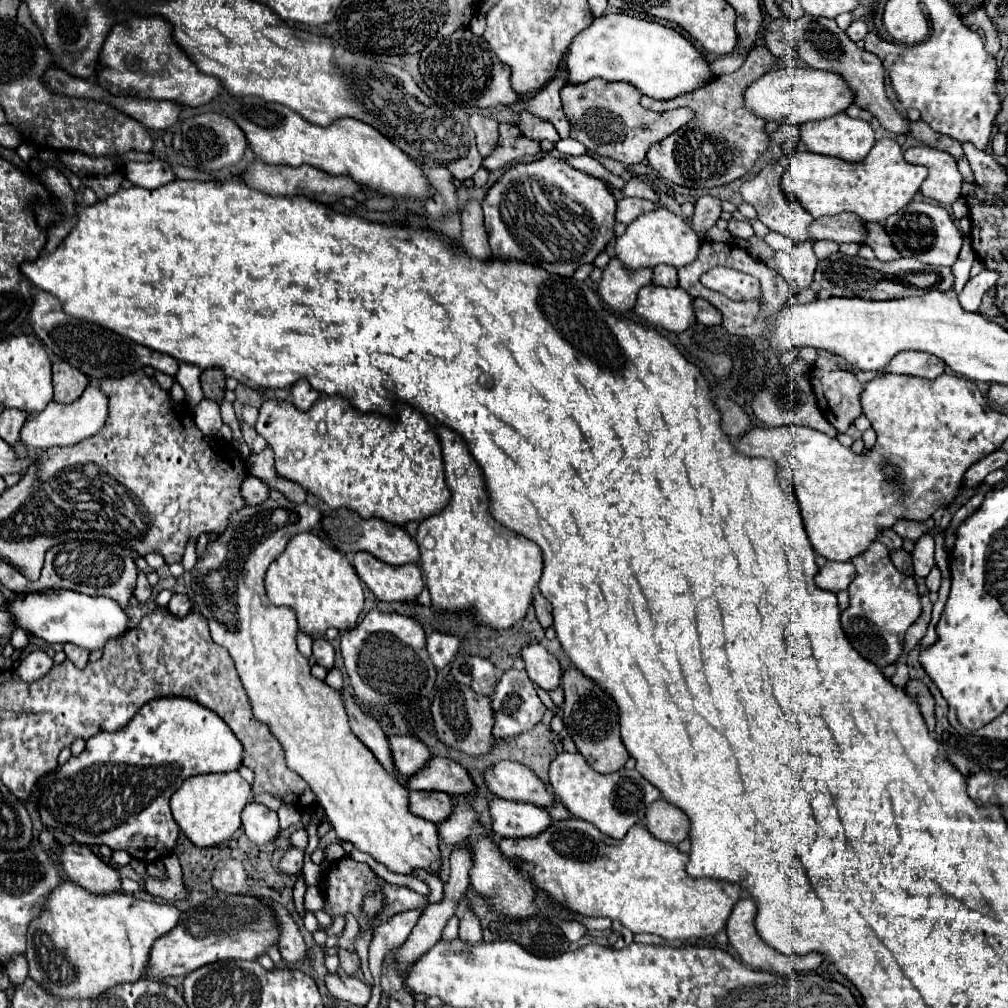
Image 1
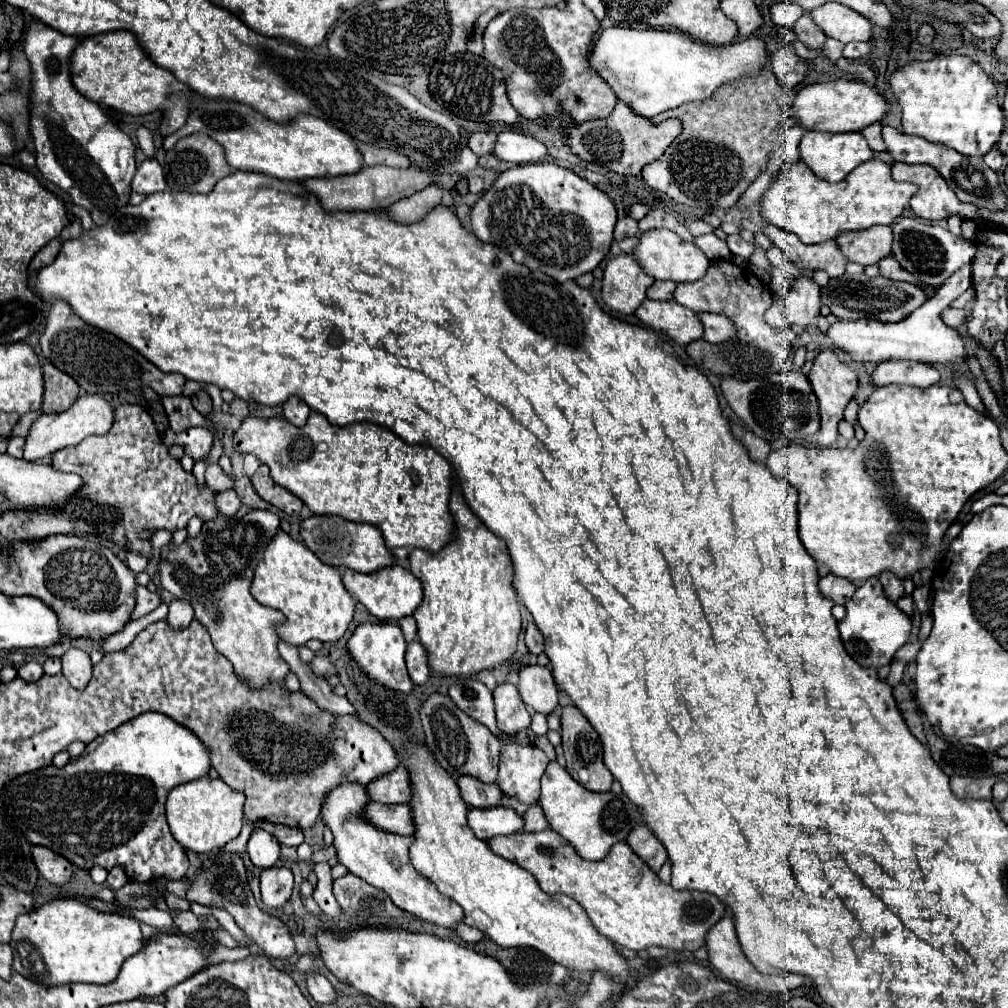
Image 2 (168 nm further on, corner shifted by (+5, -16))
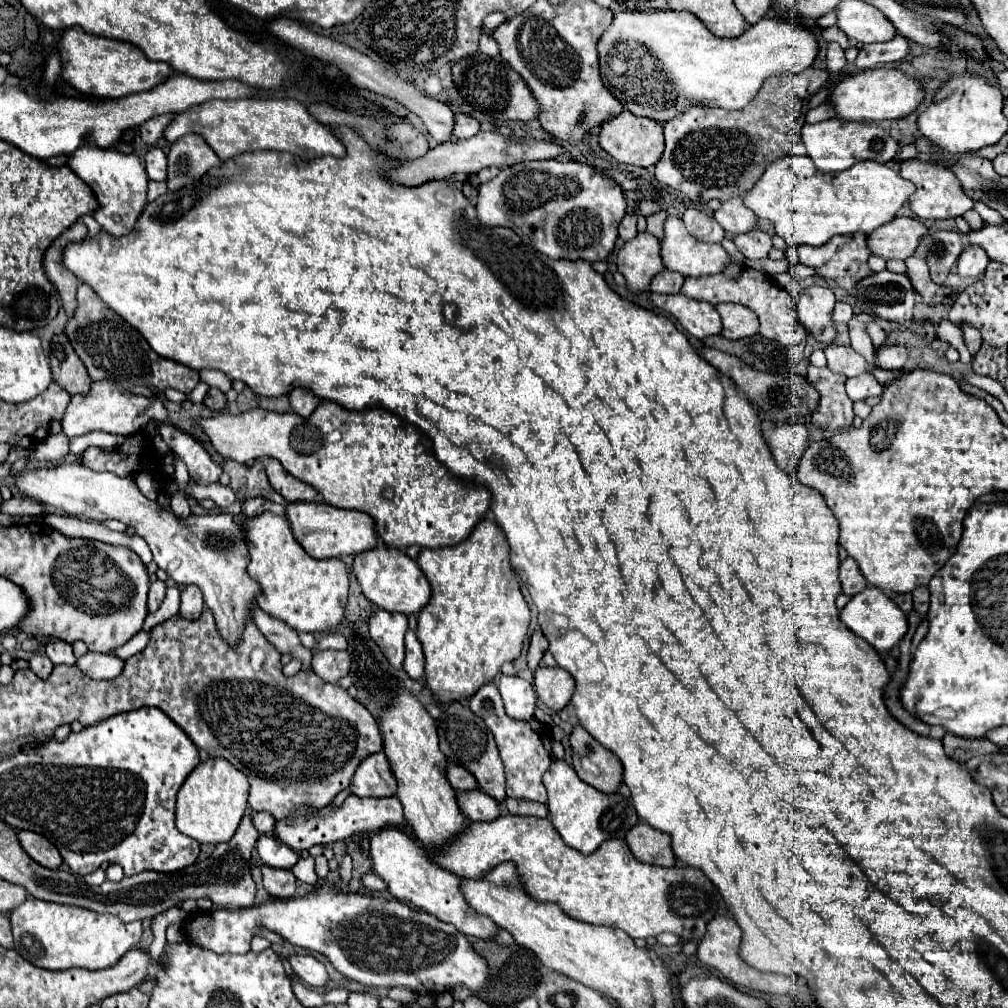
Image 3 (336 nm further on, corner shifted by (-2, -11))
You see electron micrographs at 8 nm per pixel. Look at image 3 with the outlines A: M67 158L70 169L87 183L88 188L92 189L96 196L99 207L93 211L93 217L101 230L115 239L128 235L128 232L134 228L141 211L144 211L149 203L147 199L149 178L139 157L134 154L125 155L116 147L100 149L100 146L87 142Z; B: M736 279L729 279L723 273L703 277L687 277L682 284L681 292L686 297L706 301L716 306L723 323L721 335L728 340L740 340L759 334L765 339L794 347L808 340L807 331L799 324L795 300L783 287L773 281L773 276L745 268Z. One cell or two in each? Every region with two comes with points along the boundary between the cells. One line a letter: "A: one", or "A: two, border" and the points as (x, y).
A: one
B: two, border (714, 305), (719, 302), (734, 302), (747, 306), (757, 317), (759, 333)

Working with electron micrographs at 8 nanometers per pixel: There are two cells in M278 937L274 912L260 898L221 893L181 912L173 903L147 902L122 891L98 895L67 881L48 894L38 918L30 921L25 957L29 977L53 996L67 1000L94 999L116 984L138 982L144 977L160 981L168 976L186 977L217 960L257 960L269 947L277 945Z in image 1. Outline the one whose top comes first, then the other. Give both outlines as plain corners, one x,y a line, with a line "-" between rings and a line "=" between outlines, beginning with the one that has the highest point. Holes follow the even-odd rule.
72,881
60,883
48,894
38,918
27,927
25,957
29,977
53,996
67,1000
94,999
116,984
138,982
145,977
152,945
159,936
170,932
179,918
181,910
173,903
147,902
122,891
98,895
=
217,894
181,912
178,924
156,939
147,956
145,977
160,981
168,976
186,977
217,960
257,960
269,947
277,945
278,937
279,929
269,903
252,896

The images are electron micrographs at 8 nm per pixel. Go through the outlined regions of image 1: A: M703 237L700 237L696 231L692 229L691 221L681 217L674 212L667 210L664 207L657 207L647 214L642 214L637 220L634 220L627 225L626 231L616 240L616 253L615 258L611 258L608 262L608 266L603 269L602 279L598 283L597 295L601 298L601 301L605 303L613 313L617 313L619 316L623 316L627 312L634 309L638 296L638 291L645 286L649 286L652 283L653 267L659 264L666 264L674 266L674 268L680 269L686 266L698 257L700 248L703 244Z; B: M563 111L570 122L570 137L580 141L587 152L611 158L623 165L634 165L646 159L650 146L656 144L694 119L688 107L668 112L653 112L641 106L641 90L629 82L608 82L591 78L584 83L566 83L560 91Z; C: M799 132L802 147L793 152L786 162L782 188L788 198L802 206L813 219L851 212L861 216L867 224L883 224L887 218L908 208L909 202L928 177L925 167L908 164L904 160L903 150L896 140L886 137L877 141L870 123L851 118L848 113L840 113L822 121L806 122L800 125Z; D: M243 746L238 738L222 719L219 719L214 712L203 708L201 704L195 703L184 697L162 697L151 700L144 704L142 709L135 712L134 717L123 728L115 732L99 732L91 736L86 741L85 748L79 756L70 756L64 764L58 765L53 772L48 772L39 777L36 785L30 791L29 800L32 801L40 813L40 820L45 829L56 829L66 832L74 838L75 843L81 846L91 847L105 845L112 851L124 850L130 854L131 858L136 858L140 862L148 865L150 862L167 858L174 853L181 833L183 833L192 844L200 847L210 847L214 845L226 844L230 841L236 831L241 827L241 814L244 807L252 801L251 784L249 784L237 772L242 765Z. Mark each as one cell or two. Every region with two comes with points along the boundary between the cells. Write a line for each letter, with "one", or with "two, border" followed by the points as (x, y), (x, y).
A: two, border (616, 257), (633, 268), (652, 267)
B: one
C: two, border (876, 140), (867, 154), (855, 162), (814, 153), (801, 147)
D: two, border (236, 771), (199, 773), (180, 783), (171, 794), (168, 804), (171, 816), (181, 832)

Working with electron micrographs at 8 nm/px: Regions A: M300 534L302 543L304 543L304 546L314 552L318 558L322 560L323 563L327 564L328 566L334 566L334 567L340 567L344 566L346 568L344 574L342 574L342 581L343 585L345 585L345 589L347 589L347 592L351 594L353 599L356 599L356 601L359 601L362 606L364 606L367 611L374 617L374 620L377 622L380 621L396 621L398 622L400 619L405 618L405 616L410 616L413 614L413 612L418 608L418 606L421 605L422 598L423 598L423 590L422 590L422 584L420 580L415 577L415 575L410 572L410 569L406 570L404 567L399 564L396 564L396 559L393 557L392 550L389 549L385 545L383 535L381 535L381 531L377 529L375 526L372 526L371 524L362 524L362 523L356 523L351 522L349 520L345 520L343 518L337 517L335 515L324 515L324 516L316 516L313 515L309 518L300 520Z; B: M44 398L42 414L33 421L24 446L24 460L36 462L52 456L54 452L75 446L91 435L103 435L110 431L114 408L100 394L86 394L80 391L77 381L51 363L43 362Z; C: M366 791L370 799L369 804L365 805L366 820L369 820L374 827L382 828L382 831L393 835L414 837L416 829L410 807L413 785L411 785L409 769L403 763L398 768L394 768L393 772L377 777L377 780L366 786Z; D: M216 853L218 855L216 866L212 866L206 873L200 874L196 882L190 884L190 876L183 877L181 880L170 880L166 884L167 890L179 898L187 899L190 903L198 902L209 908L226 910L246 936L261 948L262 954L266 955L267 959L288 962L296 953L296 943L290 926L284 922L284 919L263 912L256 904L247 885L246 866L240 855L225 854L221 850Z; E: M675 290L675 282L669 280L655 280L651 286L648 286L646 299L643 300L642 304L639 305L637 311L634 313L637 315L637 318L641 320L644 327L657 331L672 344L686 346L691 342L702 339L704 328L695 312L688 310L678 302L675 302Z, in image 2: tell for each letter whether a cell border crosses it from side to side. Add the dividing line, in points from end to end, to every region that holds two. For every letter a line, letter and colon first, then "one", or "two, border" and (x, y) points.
A: two, border (395, 564), (369, 573), (350, 568), (346, 569)
B: two, border (81, 392), (70, 406), (63, 411), (42, 413)
C: two, border (370, 801), (379, 801), (387, 804), (409, 804)
D: one
E: two, border (646, 298), (656, 300), (673, 299)

